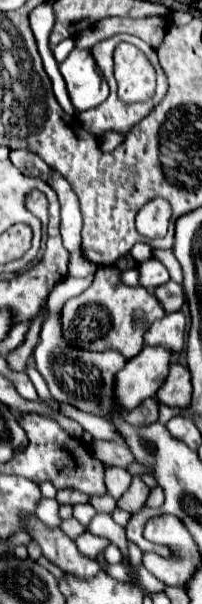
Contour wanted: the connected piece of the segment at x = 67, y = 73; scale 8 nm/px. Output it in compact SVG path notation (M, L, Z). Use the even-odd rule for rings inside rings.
M78 47L60 63L60 73L68 85L68 95L76 111L88 111L108 97L108 85L96 71L90 51Z

